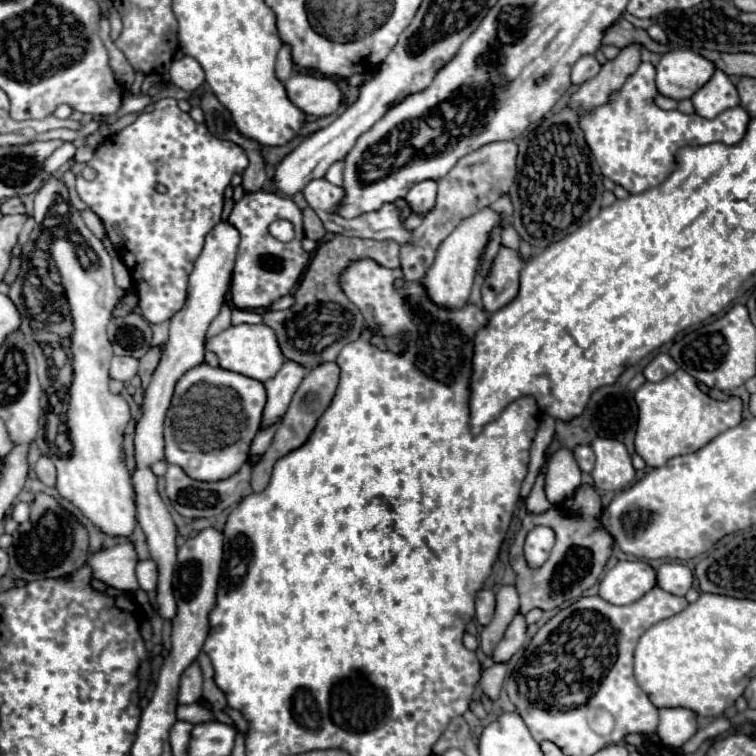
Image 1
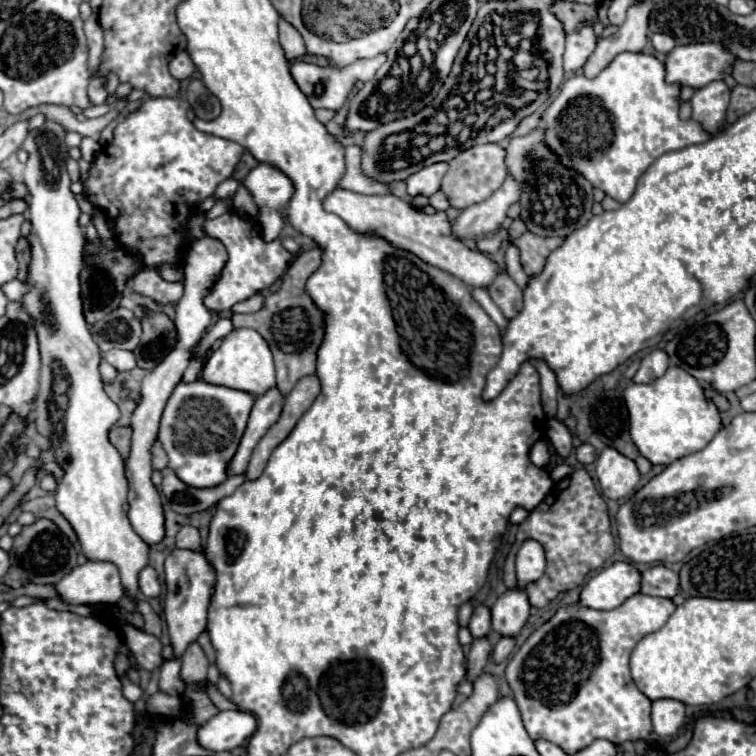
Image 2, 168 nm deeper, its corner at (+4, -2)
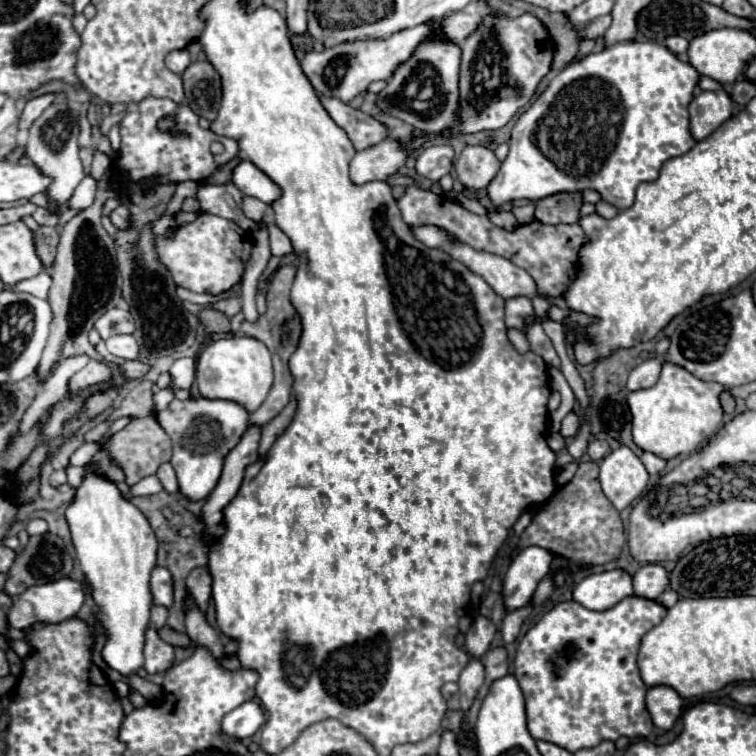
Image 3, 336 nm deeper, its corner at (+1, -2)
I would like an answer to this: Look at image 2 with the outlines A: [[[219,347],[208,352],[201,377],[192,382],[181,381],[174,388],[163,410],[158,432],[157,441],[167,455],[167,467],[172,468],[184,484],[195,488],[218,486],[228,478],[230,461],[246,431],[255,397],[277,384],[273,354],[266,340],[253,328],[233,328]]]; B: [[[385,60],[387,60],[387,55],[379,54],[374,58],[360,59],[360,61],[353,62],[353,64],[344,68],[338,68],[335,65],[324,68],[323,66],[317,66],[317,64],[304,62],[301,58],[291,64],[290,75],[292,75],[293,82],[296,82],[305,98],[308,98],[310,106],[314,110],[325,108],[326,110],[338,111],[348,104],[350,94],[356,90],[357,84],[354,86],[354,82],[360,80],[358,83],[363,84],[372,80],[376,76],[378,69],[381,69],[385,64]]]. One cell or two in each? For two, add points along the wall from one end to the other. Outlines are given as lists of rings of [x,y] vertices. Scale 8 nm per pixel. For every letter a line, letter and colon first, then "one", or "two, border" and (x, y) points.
A: two, border (200, 377), (208, 382), (248, 391), (254, 397)
B: one

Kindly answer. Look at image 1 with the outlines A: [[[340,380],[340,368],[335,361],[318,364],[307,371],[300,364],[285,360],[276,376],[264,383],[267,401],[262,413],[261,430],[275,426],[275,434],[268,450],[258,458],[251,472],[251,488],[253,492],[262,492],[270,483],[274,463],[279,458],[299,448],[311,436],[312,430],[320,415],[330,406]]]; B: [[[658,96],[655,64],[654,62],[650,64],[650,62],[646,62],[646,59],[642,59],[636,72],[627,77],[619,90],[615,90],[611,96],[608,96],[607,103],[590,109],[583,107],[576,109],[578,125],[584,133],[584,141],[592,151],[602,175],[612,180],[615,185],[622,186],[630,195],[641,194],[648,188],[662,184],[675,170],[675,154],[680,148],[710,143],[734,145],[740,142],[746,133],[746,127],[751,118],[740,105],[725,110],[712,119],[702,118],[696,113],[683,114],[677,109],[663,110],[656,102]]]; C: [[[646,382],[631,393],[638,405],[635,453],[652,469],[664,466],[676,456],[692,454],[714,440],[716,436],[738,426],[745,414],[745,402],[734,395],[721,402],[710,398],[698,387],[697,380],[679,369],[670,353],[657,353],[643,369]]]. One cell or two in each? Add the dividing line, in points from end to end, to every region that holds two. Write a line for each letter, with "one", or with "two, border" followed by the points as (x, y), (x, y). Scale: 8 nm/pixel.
A: two, border (307, 371), (295, 389), (287, 409), (277, 425)
B: one
C: two, border (679, 369), (676, 369), (659, 381), (647, 381)

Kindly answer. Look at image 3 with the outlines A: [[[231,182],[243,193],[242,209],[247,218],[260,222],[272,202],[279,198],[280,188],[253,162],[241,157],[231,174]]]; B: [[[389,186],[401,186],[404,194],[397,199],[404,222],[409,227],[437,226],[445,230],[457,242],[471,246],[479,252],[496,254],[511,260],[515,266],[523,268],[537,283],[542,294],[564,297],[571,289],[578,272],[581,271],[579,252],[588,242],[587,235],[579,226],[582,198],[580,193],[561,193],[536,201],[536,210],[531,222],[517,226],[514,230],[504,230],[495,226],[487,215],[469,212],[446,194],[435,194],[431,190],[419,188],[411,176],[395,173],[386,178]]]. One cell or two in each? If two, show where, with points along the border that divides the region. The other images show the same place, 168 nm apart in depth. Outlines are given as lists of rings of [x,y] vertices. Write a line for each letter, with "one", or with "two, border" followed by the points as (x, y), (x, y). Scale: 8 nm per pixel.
A: two, border (243, 195), (252, 195), (269, 205)
B: two, border (536, 220), (547, 223), (577, 223)

